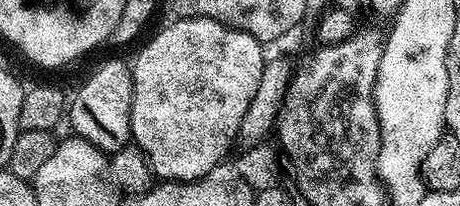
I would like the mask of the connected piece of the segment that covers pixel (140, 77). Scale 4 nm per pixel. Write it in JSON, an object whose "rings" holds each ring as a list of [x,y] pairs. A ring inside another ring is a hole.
{"rings":[[[181,17],[173,20],[175,23],[167,25],[163,31],[158,31],[142,48],[138,51],[138,56],[132,59],[132,70],[134,73],[134,92],[132,93],[132,125],[130,133],[133,142],[146,155],[146,160],[150,163],[155,176],[162,181],[177,181],[179,183],[190,183],[194,179],[199,179],[207,175],[213,167],[227,158],[230,146],[235,146],[238,138],[238,130],[241,122],[248,111],[249,105],[259,88],[261,71],[266,65],[266,60],[262,56],[262,44],[257,39],[253,39],[246,31],[238,31],[234,27],[226,27],[222,23],[217,23],[211,19],[184,19]]]}

